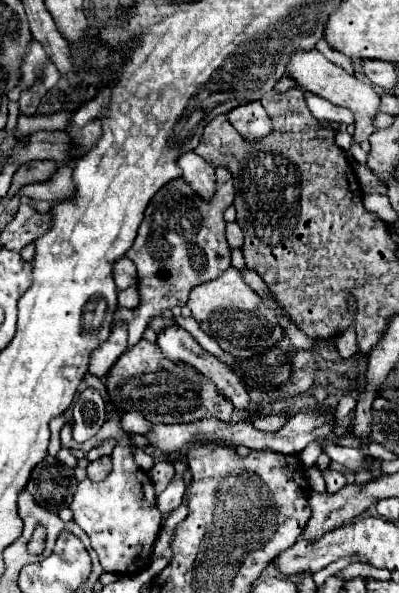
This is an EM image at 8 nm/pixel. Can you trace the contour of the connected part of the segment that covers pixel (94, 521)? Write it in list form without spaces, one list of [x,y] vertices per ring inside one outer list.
[[[107,400],[107,422],[101,426],[98,434],[84,442],[79,449],[88,453],[94,448],[96,441],[105,439],[117,442],[113,450],[113,472],[103,482],[93,482],[89,478],[79,482],[69,508],[73,510],[73,520],[91,538],[91,546],[97,552],[105,572],[129,576],[137,574],[145,564],[151,562],[153,544],[161,530],[161,512],[157,510],[155,490],[149,476],[135,464],[135,442],[131,440],[131,434],[121,428],[121,412],[111,400]]]

